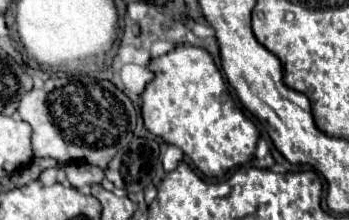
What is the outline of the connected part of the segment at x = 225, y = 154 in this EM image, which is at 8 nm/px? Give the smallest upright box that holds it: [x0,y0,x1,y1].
[140,45,258,177]

